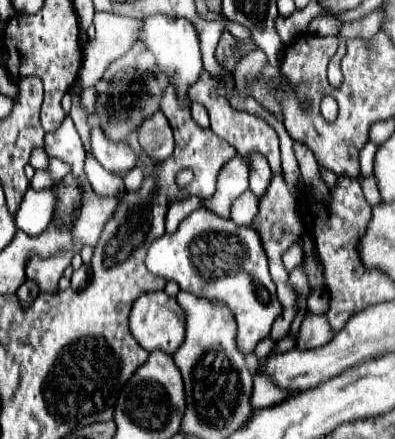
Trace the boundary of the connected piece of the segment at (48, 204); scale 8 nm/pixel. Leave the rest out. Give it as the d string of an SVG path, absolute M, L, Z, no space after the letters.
M28 187L24 193L24 199L16 211L16 227L32 237L40 235L50 223L54 203L56 201L52 199L50 189L34 191L32 187Z

